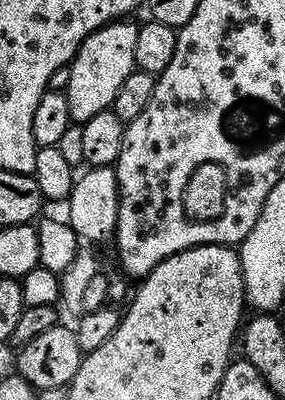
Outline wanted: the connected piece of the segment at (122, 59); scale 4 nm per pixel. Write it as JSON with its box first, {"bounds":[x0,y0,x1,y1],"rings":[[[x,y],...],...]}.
{"bounds":[64,20,138,123],"rings":[[[115,20],[92,32],[80,44],[76,56],[70,61],[70,75],[66,78],[66,86],[64,85],[71,123],[87,122],[92,120],[92,116],[96,116],[96,112],[104,112],[113,107],[116,92],[136,68],[134,53],[137,31],[138,26],[130,23],[130,20]]]}

